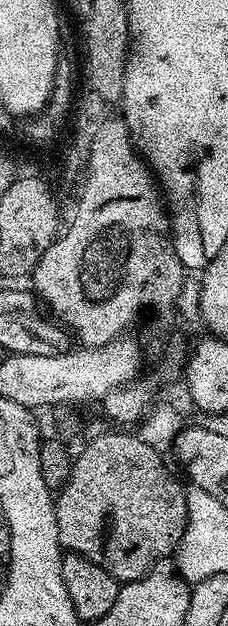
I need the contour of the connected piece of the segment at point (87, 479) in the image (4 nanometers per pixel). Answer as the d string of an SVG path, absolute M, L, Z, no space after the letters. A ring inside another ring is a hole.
M103 431L98 438L87 440L83 449L77 451L73 458L71 474L63 483L62 488L57 490L54 510L56 511L56 531L58 532L58 541L62 544L66 553L78 553L84 559L88 559L92 563L96 563L100 567L104 567L104 571L108 571L108 575L112 575L119 583L127 581L135 581L153 567L157 561L170 557L175 552L180 543L180 539L184 535L184 527L186 526L186 489L176 478L170 474L168 466L162 462L163 454L153 449L148 443L142 439L137 432L134 431L114 431L118 433L110 433Z

